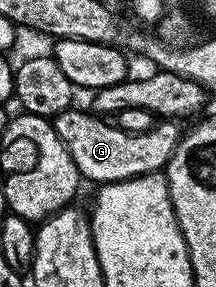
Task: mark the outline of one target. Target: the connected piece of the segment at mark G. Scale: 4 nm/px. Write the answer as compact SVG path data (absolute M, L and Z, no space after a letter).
M61 111L52 119L55 133L60 137L64 149L68 149L83 180L91 179L94 185L119 183L132 177L161 172L169 163L180 138L177 122L158 121L151 131L128 133L113 122L87 111Z

